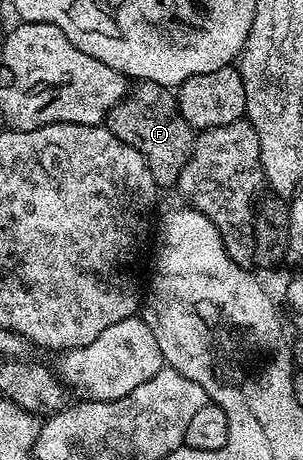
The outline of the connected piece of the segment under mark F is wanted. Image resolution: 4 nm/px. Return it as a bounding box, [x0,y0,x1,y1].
[105,80,196,189]

